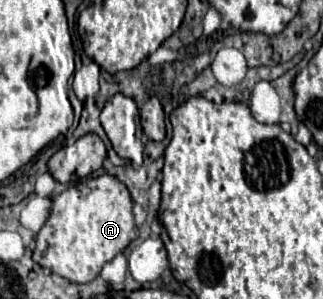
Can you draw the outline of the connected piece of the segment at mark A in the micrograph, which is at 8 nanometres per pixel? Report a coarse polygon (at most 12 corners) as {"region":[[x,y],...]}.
{"region":[[112,175],[52,199],[32,259],[88,283],[134,239]]}

